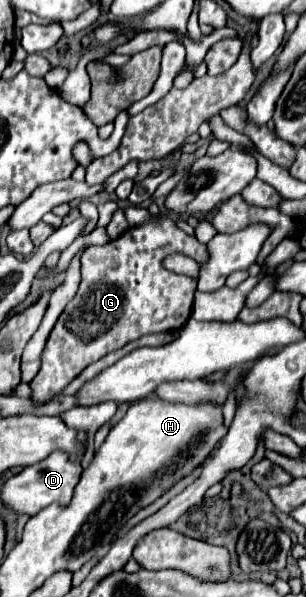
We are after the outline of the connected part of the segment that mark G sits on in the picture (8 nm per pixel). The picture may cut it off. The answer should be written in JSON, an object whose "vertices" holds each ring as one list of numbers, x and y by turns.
{"vertices":[[150,204,148,212,148,222,128,228,122,236,104,246,84,250,80,258,82,282,78,292,54,324,42,352,42,368,30,382,34,404,44,404,54,398,86,366,102,356,146,334,180,330,190,318,198,278,170,272,162,266,162,260,170,254,184,254,202,266,208,260,206,246,200,244,196,236,182,232,156,204]]}

